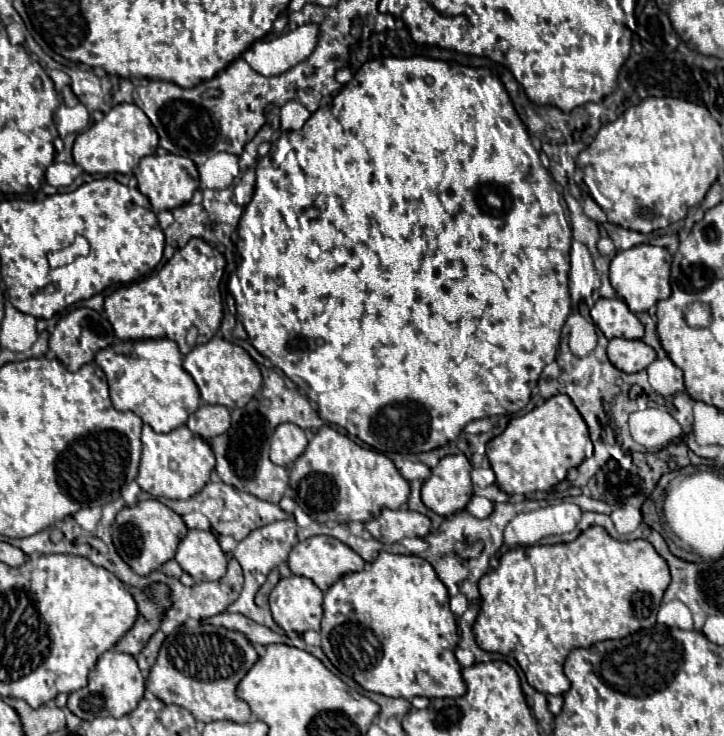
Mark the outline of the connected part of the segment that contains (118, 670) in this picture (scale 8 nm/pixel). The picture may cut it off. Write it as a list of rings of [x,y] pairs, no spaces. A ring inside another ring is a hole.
[[[107,650],[99,658],[97,668],[91,672],[89,684],[85,688],[69,694],[67,708],[81,720],[93,720],[99,716],[121,718],[137,706],[137,702],[143,698],[143,692],[145,692],[145,680],[141,676],[141,670],[139,670],[135,658],[129,654],[121,654],[117,650]]]

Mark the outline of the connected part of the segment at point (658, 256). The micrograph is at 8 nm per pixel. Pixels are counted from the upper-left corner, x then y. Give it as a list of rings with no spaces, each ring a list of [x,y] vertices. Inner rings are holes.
[[[639,244],[629,250],[617,252],[617,256],[611,260],[609,278],[611,286],[617,290],[617,296],[629,306],[631,312],[647,312],[659,300],[669,298],[671,294],[669,272],[671,272],[671,254],[667,252],[667,248]]]

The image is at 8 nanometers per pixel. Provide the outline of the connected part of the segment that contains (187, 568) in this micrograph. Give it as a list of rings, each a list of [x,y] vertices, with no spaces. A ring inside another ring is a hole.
[[[189,530],[177,548],[175,560],[183,572],[191,574],[197,582],[219,580],[225,576],[227,558],[213,532]]]

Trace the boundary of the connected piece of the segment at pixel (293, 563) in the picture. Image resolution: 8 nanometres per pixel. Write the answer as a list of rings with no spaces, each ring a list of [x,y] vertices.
[[[313,536],[313,538],[307,538],[303,542],[297,542],[293,546],[293,550],[289,552],[287,564],[289,564],[293,574],[313,580],[323,592],[329,586],[333,586],[333,582],[343,578],[345,574],[361,572],[365,568],[365,560],[357,552],[353,552],[349,546],[345,546],[343,542],[339,542],[337,538],[331,538],[331,536]]]

